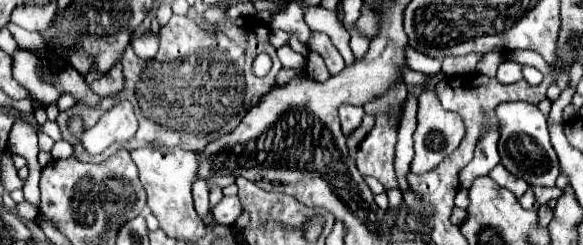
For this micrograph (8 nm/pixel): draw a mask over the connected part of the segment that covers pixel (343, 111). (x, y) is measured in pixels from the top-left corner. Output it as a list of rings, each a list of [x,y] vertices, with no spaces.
[[[342,104],[340,110],[340,122],[342,122],[342,132],[344,134],[350,134],[354,128],[360,126],[362,122],[362,116],[364,116],[364,110],[360,106],[350,106],[350,104]]]

